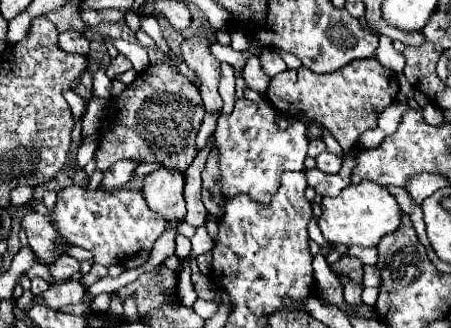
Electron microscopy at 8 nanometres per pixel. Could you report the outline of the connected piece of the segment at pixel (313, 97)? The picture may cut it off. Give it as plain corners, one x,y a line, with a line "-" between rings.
362,58
352,60
332,74
316,74
304,66
286,70
270,80
266,94
272,106
276,106
282,114
296,118
298,112
304,112
308,118
322,122
322,126
334,134
346,154
362,132
376,128
380,112
384,112
396,100
398,90
398,78
392,70
382,68
374,58

